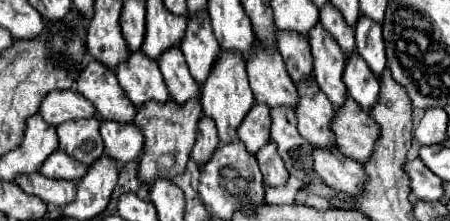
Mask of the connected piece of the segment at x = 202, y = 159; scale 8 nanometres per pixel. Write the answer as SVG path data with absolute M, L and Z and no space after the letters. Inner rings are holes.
M201 118L197 124L197 142L193 148L193 160L197 166L203 166L211 154L217 150L219 146L219 138L217 138L217 130L215 130L215 122L209 118Z

